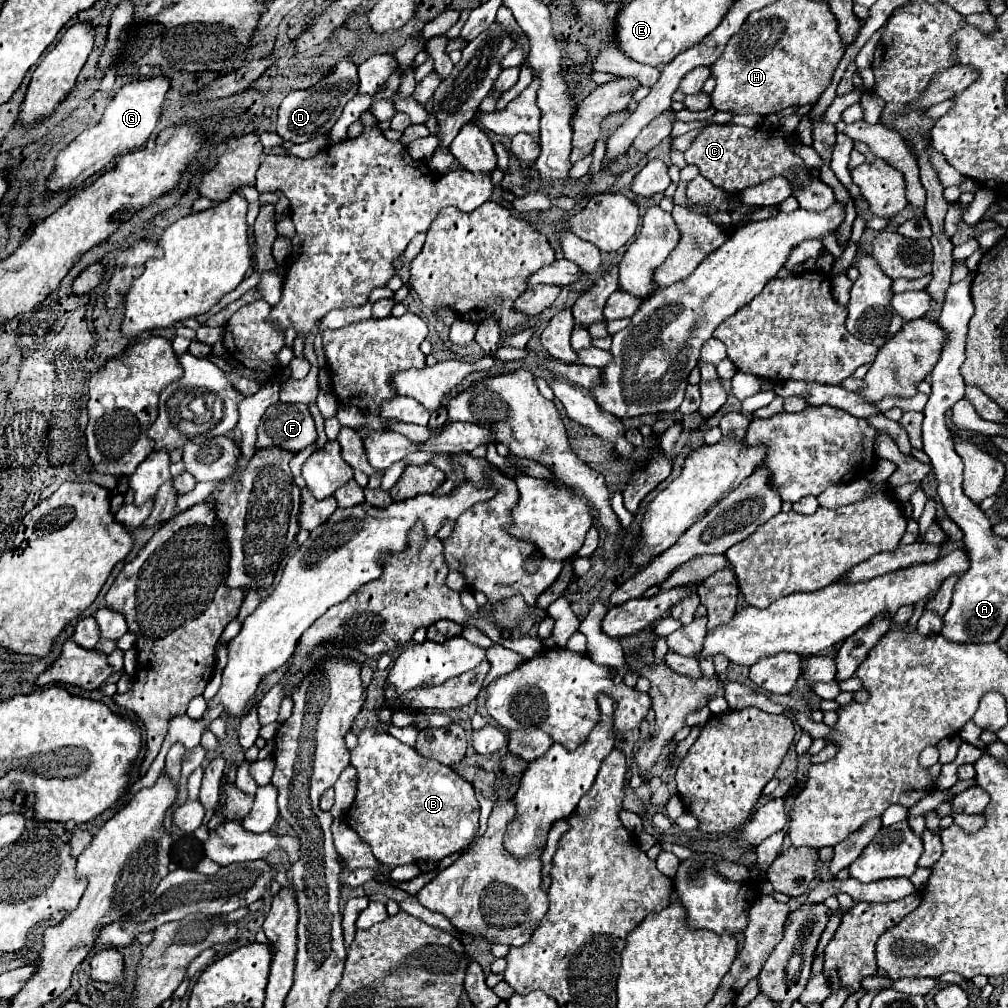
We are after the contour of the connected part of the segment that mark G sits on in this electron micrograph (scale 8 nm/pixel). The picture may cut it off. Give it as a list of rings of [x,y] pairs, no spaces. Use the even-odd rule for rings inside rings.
[[[157,75],[149,79],[137,79],[125,85],[115,99],[109,103],[105,109],[105,115],[101,123],[93,129],[87,129],[75,137],[73,143],[69,143],[57,157],[55,161],[55,171],[51,173],[47,181],[47,189],[57,191],[57,189],[73,189],[81,185],[87,177],[93,173],[101,171],[111,163],[111,157],[117,157],[121,153],[139,149],[153,129],[157,127],[161,115],[163,115],[163,105],[165,105],[165,95],[171,89],[171,79]]]

